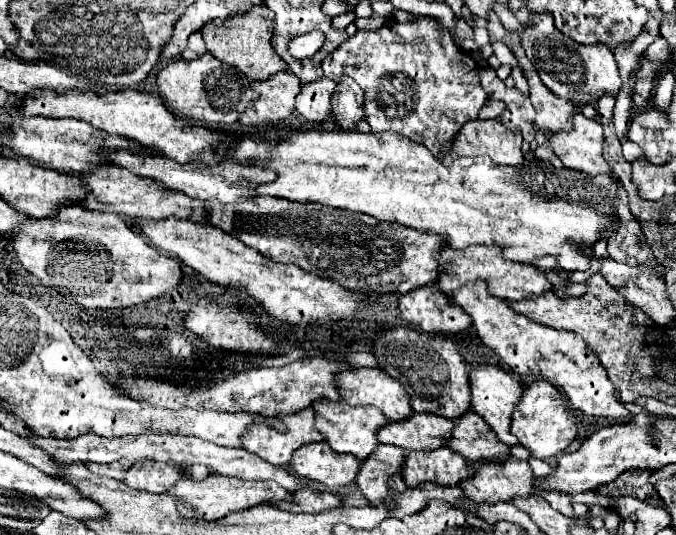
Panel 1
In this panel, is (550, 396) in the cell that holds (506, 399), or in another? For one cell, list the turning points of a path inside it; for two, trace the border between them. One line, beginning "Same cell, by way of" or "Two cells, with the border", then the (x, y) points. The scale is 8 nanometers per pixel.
Two cells, with the border (518, 443), (518, 438), (511, 432), (511, 422), (512, 415), (515, 411), (516, 405), (519, 403), (519, 400), (521, 399), (523, 388)

